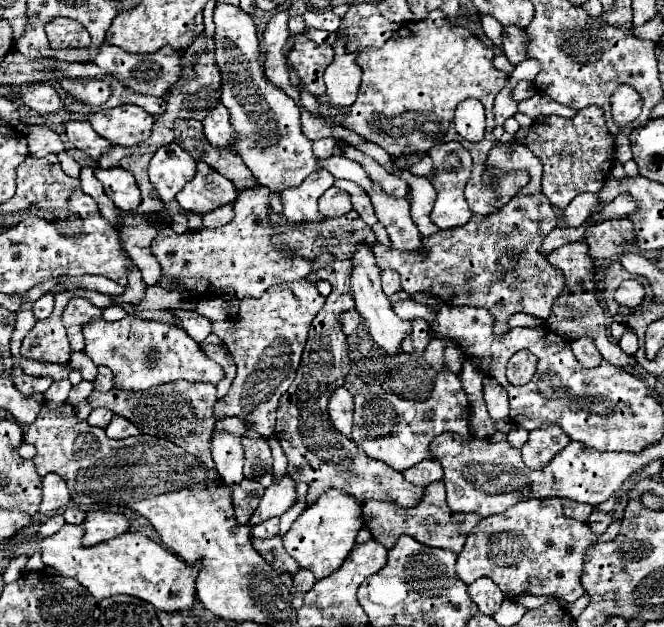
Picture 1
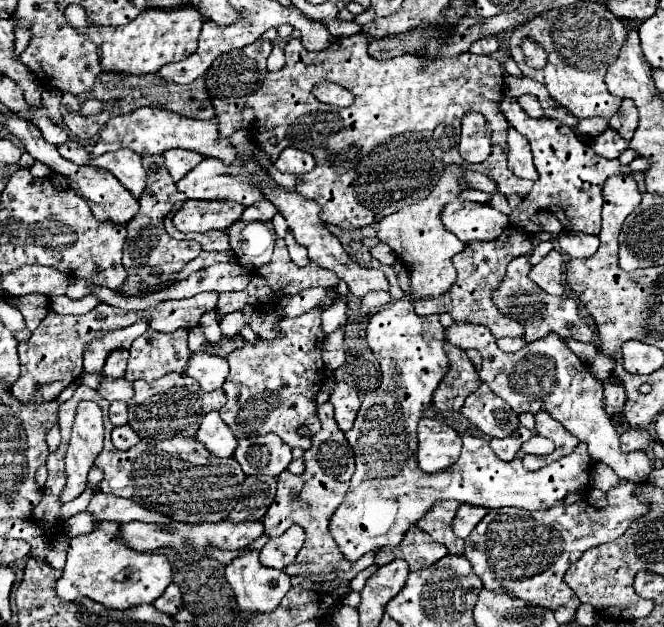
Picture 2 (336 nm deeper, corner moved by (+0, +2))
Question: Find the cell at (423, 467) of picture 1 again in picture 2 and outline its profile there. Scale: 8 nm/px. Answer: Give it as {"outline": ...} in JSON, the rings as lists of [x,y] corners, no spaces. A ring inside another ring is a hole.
{"outline":[[[442,500],[418,524],[420,530],[428,532],[438,544],[446,546],[450,556],[464,556],[464,540],[460,540],[452,532],[452,520],[454,520],[458,508],[460,508],[460,502],[456,502],[456,500]]]}

